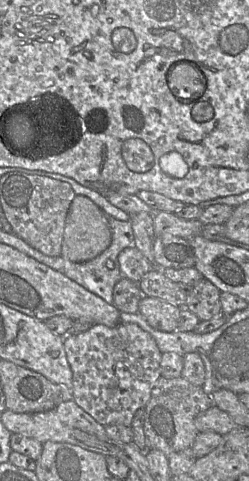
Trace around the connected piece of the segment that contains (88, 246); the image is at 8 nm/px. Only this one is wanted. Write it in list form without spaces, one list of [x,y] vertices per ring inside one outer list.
[[[76,195],[69,208],[61,256],[72,262],[96,258],[111,244],[108,216],[91,199]]]

